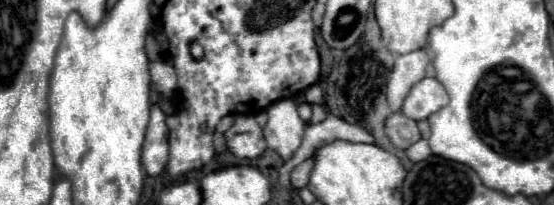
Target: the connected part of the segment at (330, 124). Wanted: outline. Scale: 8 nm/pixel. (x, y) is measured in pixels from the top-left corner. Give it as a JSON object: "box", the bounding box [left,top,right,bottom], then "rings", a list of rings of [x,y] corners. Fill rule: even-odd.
{"box":[279,101,373,188],"rings":[[[325,101],[321,106],[325,108],[327,120],[323,120],[323,122],[319,122],[319,124],[309,124],[309,126],[305,128],[303,142],[301,142],[299,150],[295,152],[295,158],[291,158],[289,162],[285,162],[285,164],[279,168],[279,184],[285,186],[285,188],[291,188],[291,182],[289,182],[291,170],[293,170],[297,164],[301,164],[303,160],[311,158],[313,152],[315,152],[315,148],[319,148],[321,144],[327,144],[327,142],[333,142],[333,140],[367,142],[367,144],[373,142],[373,136],[371,136],[363,126],[349,124],[349,122],[337,118],[335,114],[331,114]]]}

